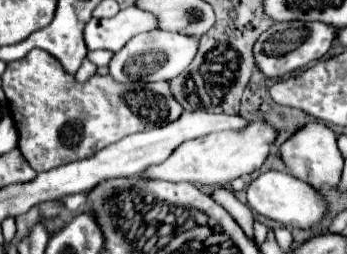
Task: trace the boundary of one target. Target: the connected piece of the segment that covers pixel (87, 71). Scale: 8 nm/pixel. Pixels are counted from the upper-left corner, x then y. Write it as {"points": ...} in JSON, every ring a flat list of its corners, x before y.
{"points":[[84,59,82,67,78,69,78,73,76,73,74,77,76,77,76,81,78,81,78,83,86,83,90,77,94,77,94,73,96,73,96,67,94,67,88,59]]}

